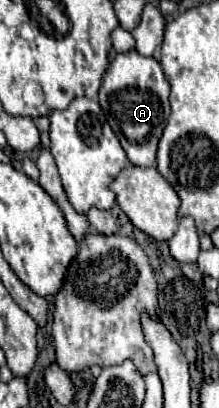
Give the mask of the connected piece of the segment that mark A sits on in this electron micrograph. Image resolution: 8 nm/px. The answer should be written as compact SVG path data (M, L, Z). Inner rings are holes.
M127 51L119 53L111 63L105 81L99 89L99 105L105 111L107 123L117 135L127 159L139 167L155 167L155 151L163 127L171 115L169 107L169 81L153 57L143 57L139 53Z

